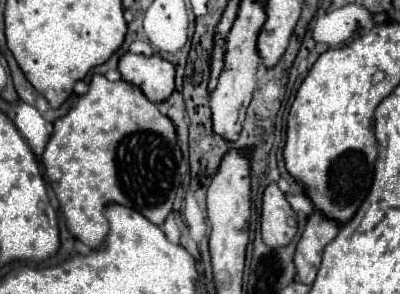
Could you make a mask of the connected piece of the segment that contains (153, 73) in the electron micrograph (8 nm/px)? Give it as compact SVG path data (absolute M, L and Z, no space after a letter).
M127 52L119 60L119 72L125 82L139 86L153 104L167 100L175 90L175 66L157 54L147 58Z

